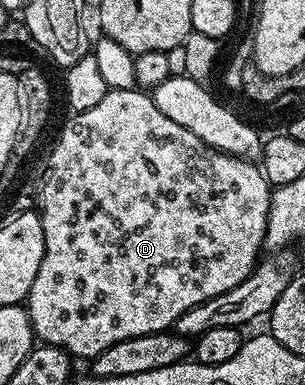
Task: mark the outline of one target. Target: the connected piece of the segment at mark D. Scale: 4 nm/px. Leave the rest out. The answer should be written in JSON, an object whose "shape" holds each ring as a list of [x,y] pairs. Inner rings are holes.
{"shape":[[[137,87],[111,88],[104,98],[100,98],[100,102],[96,102],[96,106],[92,106],[92,110],[75,112],[69,118],[71,120],[63,126],[54,149],[48,152],[42,188],[37,196],[36,211],[42,217],[44,226],[44,258],[40,262],[40,270],[36,270],[36,282],[32,282],[32,290],[26,296],[24,307],[30,313],[35,337],[42,344],[62,348],[70,357],[78,359],[79,356],[83,362],[89,362],[96,354],[108,350],[108,346],[124,342],[124,338],[140,338],[144,334],[173,329],[176,318],[180,318],[184,310],[192,310],[192,306],[200,306],[200,302],[216,298],[216,294],[224,294],[232,290],[232,286],[240,286],[244,278],[253,274],[260,263],[258,255],[264,252],[266,243],[272,185],[266,181],[266,175],[255,161],[241,160],[229,152],[208,146],[196,138],[192,130],[167,118],[156,107],[153,95]]]}

